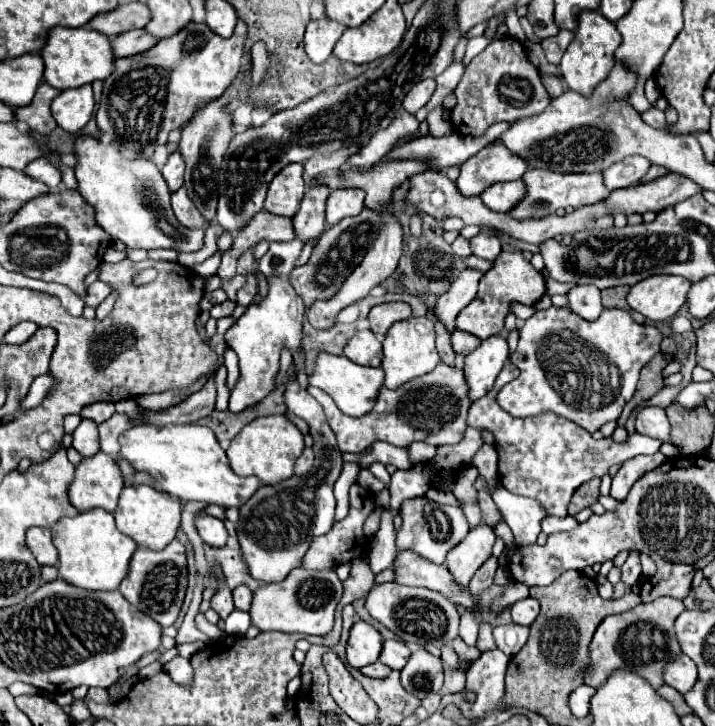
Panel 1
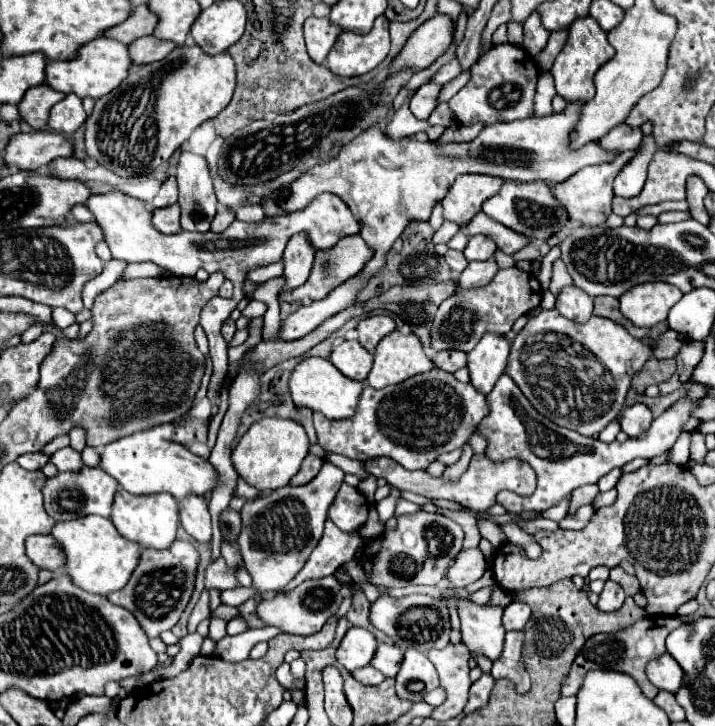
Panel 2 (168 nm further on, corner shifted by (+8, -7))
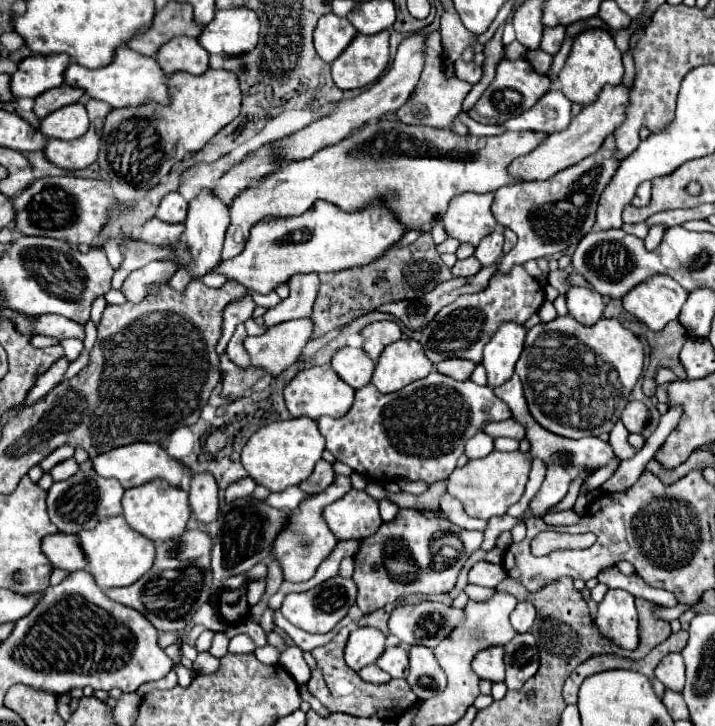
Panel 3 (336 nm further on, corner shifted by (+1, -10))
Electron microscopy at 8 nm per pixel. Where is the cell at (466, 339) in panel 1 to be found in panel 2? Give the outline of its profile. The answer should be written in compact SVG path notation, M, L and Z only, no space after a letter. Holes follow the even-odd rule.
M444 350L434 354L432 362L436 368L442 368L444 372L456 372L458 368L466 366L466 354L460 350Z

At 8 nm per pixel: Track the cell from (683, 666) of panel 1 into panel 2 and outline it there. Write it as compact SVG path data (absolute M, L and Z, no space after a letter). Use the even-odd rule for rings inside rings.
M666 652L660 658L654 658L648 668L646 668L648 680L658 688L658 690L666 690L666 692L676 692L682 684L682 668L680 664Z

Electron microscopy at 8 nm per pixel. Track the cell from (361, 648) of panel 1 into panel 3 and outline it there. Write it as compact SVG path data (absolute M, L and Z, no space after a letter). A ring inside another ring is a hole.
M357 627L351 631L347 647L345 647L345 661L353 671L359 671L379 659L385 651L385 635L375 631L373 627Z

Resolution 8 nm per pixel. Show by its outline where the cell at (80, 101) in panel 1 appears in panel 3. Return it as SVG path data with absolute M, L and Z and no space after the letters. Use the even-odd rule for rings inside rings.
M73 103L41 119L41 133L47 137L71 141L81 137L89 127L89 117L83 103Z

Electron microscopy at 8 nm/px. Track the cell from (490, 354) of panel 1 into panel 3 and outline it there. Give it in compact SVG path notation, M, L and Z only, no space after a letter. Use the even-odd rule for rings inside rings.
M503 323L491 341L485 345L481 365L487 371L487 385L499 387L511 379L515 363L523 351L525 329L517 323Z

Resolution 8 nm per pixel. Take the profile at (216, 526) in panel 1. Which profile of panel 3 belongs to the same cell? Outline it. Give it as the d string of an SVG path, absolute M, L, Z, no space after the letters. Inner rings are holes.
M197 473L191 479L189 505L191 505L191 513L201 523L211 523L211 521L217 519L217 513L219 513L219 487L217 487L211 473Z

